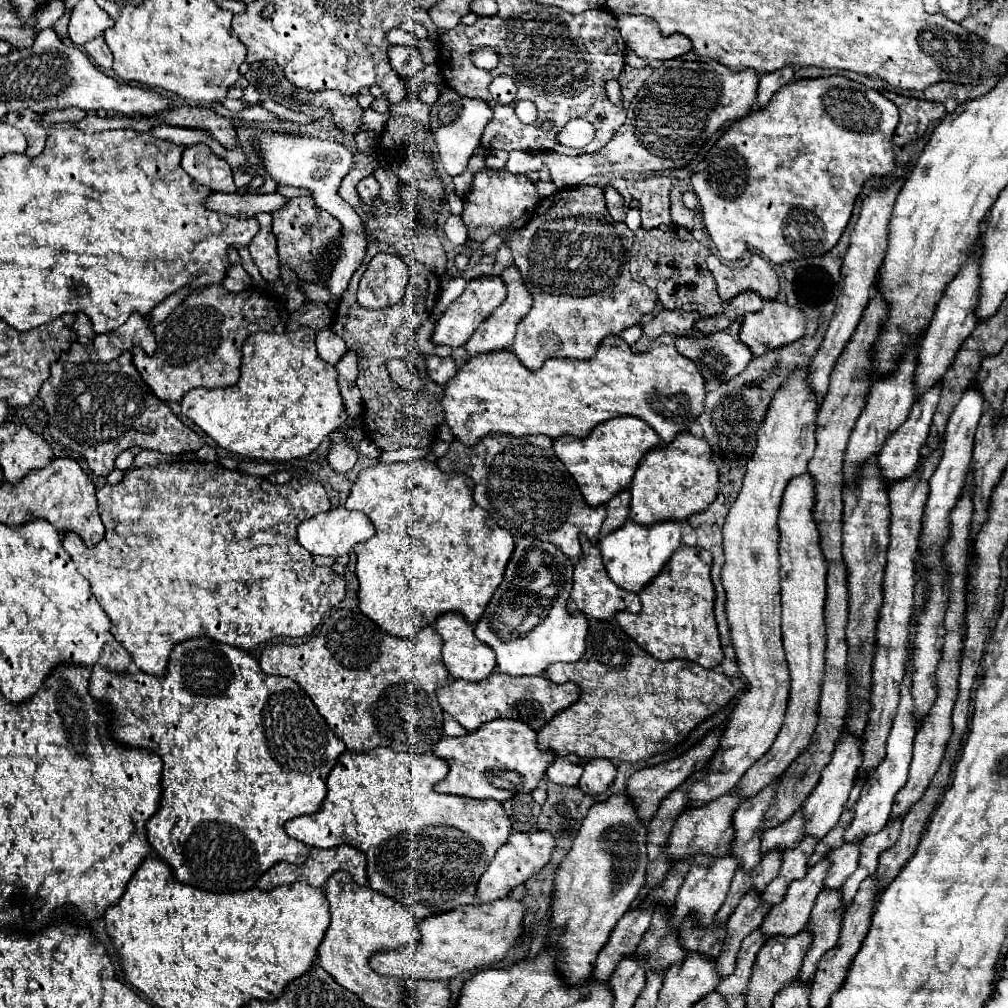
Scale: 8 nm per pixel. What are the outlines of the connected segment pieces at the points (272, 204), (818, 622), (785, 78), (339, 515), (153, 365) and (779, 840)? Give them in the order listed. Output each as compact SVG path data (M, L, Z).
M277 191L275 193L263 193L263 195L213 193L207 197L207 207L211 211L235 215L239 219L249 219L249 217L255 217L257 213L273 213L285 205L287 205L287 197L279 195Z
M801 475L789 481L783 505L779 511L779 561L781 561L781 603L783 603L783 647L787 653L787 663L791 671L791 693L789 693L789 705L785 713L785 723L773 743L773 747L741 777L735 789L741 799L751 799L765 787L769 787L775 779L779 779L785 769L809 747L811 735L817 727L817 715L819 715L819 697L821 697L821 683L823 683L823 671L825 671L825 629L823 629L823 597L825 597L825 585L823 577L827 575L827 563L823 561L823 553L819 553L819 531L815 529L815 521L811 517L811 507L815 505L815 485L811 483L811 477Z
M793 67L787 69L779 69L775 73L765 73L759 79L759 91L757 91L757 103L763 109L765 105L769 105L771 97L787 83L791 83L793 79Z
M345 507L331 509L327 513L319 513L307 521L303 521L297 529L297 541L311 553L311 555L329 555L329 557L339 557L347 555L353 545L367 541L375 535L375 527L371 521L359 513L359 511L347 511Z
M209 285L201 293L187 295L185 301L155 327L155 355L149 357L139 347L131 349L133 365L153 395L165 403L181 401L181 397L195 387L229 387L239 381L241 347L245 339L259 331L283 333L287 319L289 311L277 297L255 289L245 289L233 295L223 285Z
M803 811L793 813L783 825L777 825L761 835L761 853L769 853L771 849L795 849L803 839Z

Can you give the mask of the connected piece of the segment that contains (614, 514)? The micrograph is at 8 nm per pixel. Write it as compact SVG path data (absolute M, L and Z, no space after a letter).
M625 489L617 493L605 507L607 507L607 517L601 527L601 535L609 535L617 531L627 519L629 519L629 503L631 503L631 493Z

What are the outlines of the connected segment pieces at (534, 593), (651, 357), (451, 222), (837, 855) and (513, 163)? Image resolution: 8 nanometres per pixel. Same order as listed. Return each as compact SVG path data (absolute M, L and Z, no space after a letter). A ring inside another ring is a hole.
M519 539L515 543L515 551L507 563L507 571L505 571L505 579L499 585L499 589L495 591L495 595L491 597L489 605L487 605L487 615L483 613L483 617L479 619L479 623L475 625L475 637L489 645L495 651L497 657L497 669L505 675L511 677L521 677L521 675L543 675L543 671L557 661L563 663L575 663L585 655L585 637L587 637L587 619L585 617L571 617L567 613L567 599L571 593L571 581L573 581L573 561L567 559L559 549L555 549L555 545L551 543L543 543L543 541L529 541L525 543L525 539ZM499 607L517 613L519 617L525 619L523 625L513 625L507 627L509 631L517 631L519 637L499 637Z
M611 335L603 341L595 359L547 359L537 373L523 369L521 361L511 351L473 357L447 383L441 403L445 407L445 421L449 423L453 435L469 447L495 433L511 437L529 437L541 433L551 439L573 435L577 439L585 439L593 427L623 415L633 415L647 421L647 425L655 429L663 443L671 443L679 433L687 433L695 417L703 413L705 395L707 391L703 375L691 359L677 353L673 337L657 337L645 353L633 353L621 337Z
M451 215L447 221L445 221L445 227L443 227L447 239L453 243L453 245L463 245L467 241L467 229L461 221L459 215Z
M845 843L843 847L835 849L829 853L829 871L825 877L825 889L839 889L843 881L857 869L857 859L859 859L859 843Z
M511 151L507 161L507 171L519 175L519 173L537 173L543 169L543 155L541 153L523 153L523 151Z

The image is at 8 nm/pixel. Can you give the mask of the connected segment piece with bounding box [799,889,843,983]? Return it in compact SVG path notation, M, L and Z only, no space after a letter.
M821 891L815 907L811 911L809 923L805 927L807 933L811 933L813 941L803 957L803 967L799 971L799 981L811 983L815 977L815 969L819 963L819 957L833 949L839 941L839 929L841 929L841 891Z

